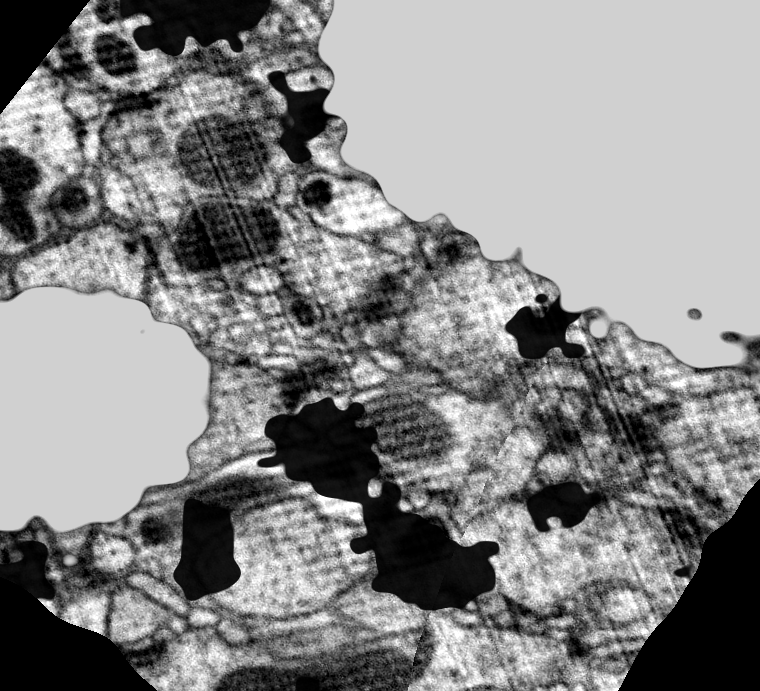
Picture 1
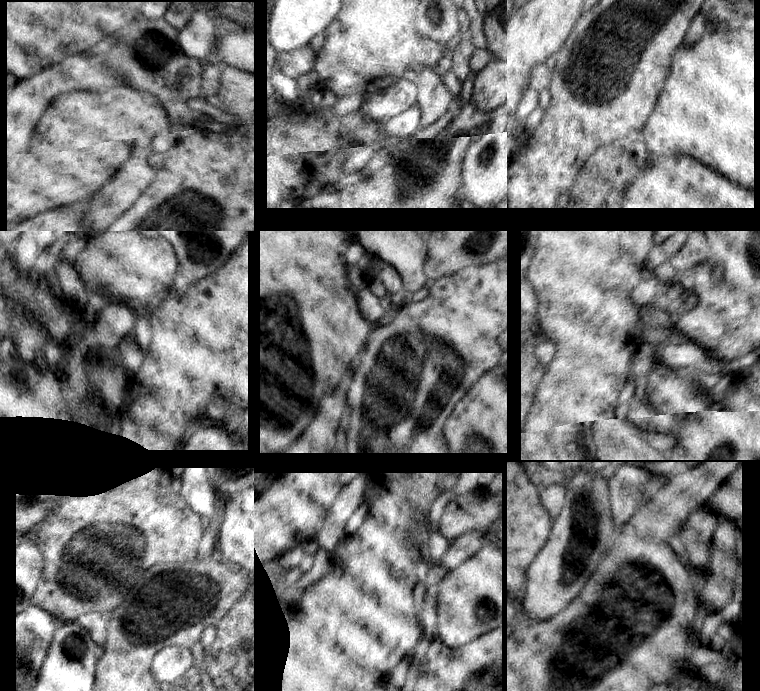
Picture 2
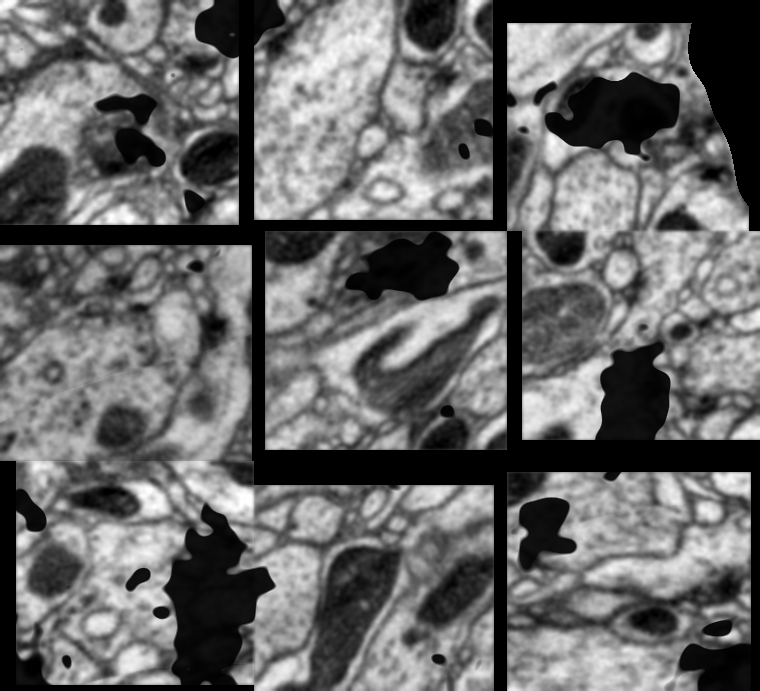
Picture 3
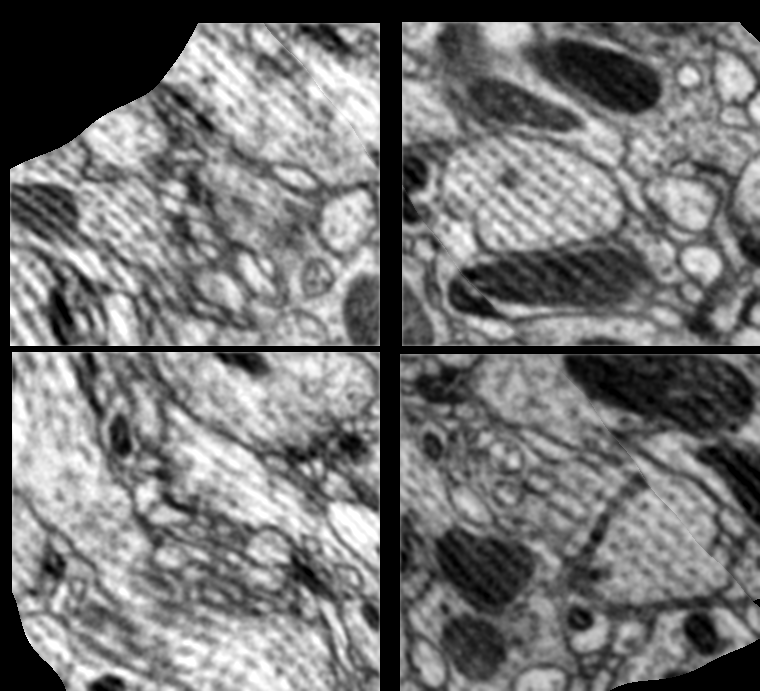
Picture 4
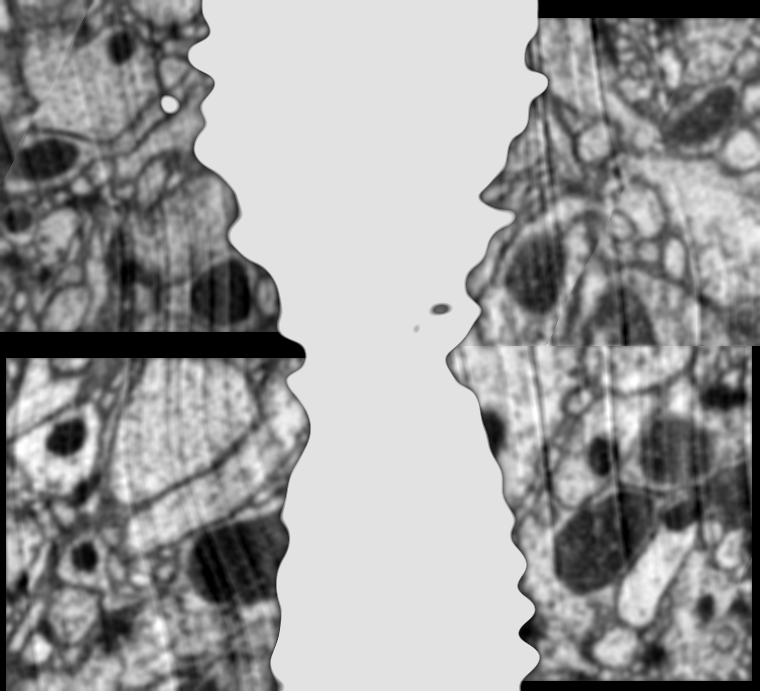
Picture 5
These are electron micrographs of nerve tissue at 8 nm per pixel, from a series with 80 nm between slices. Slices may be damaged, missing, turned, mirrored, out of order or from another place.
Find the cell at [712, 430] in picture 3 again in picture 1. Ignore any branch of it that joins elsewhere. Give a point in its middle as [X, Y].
[403, 240]

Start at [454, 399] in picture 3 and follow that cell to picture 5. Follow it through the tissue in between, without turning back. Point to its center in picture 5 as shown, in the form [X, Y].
[185, 410]

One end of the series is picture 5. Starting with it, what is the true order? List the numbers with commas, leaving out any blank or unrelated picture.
5, 2, 1, 4, 3

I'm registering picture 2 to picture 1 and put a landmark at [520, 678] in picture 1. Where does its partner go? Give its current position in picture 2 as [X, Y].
[560, 193]

